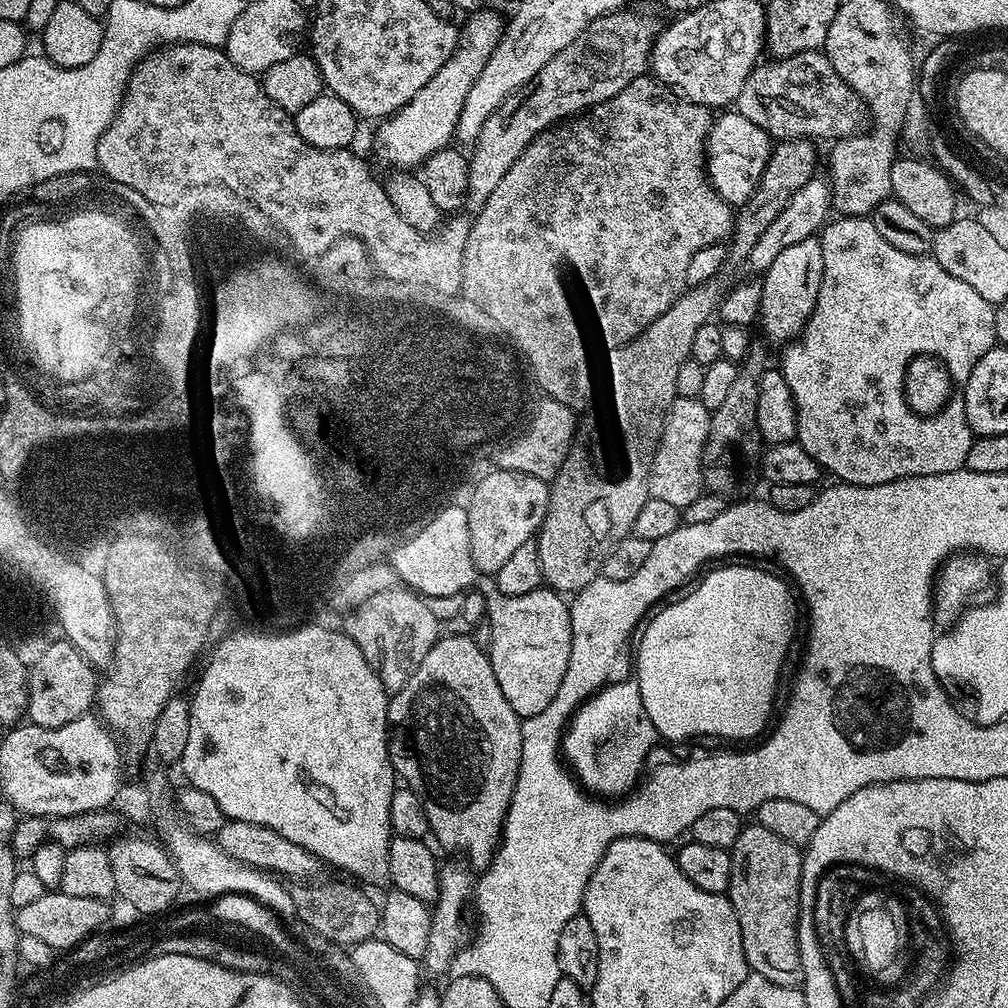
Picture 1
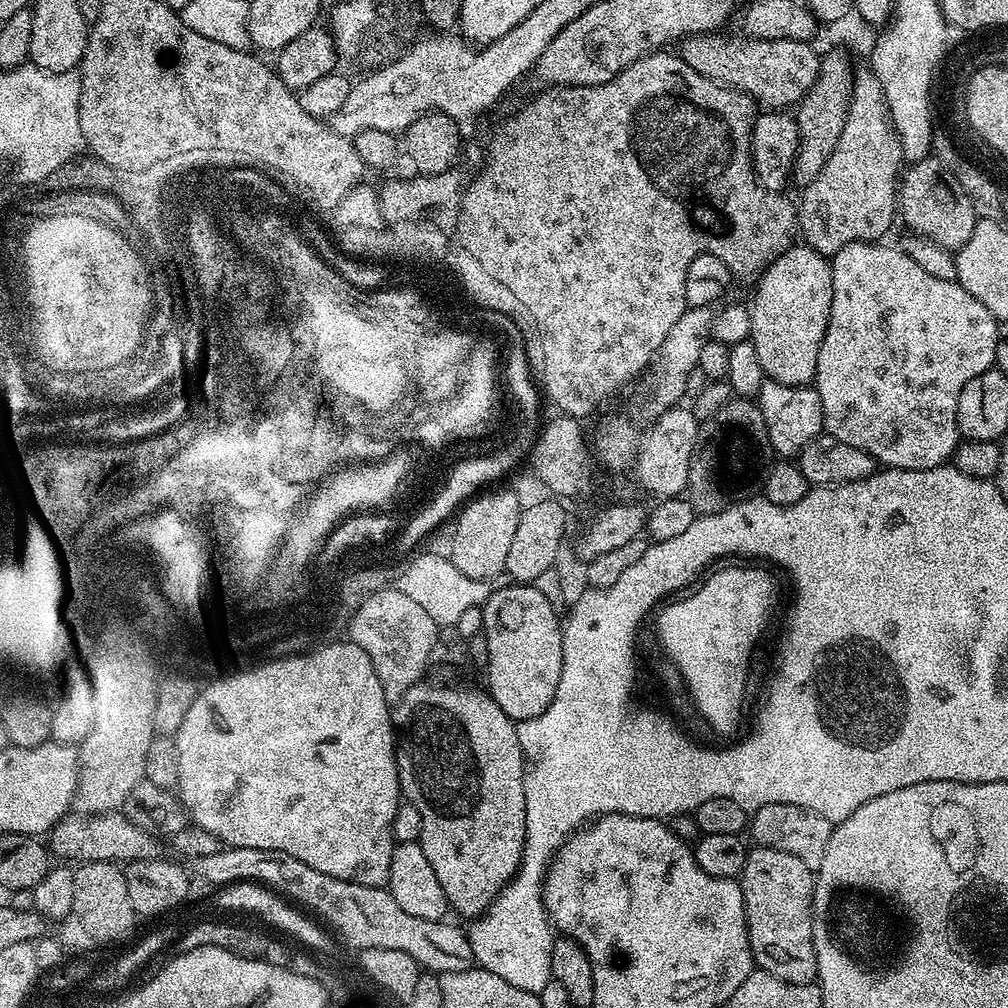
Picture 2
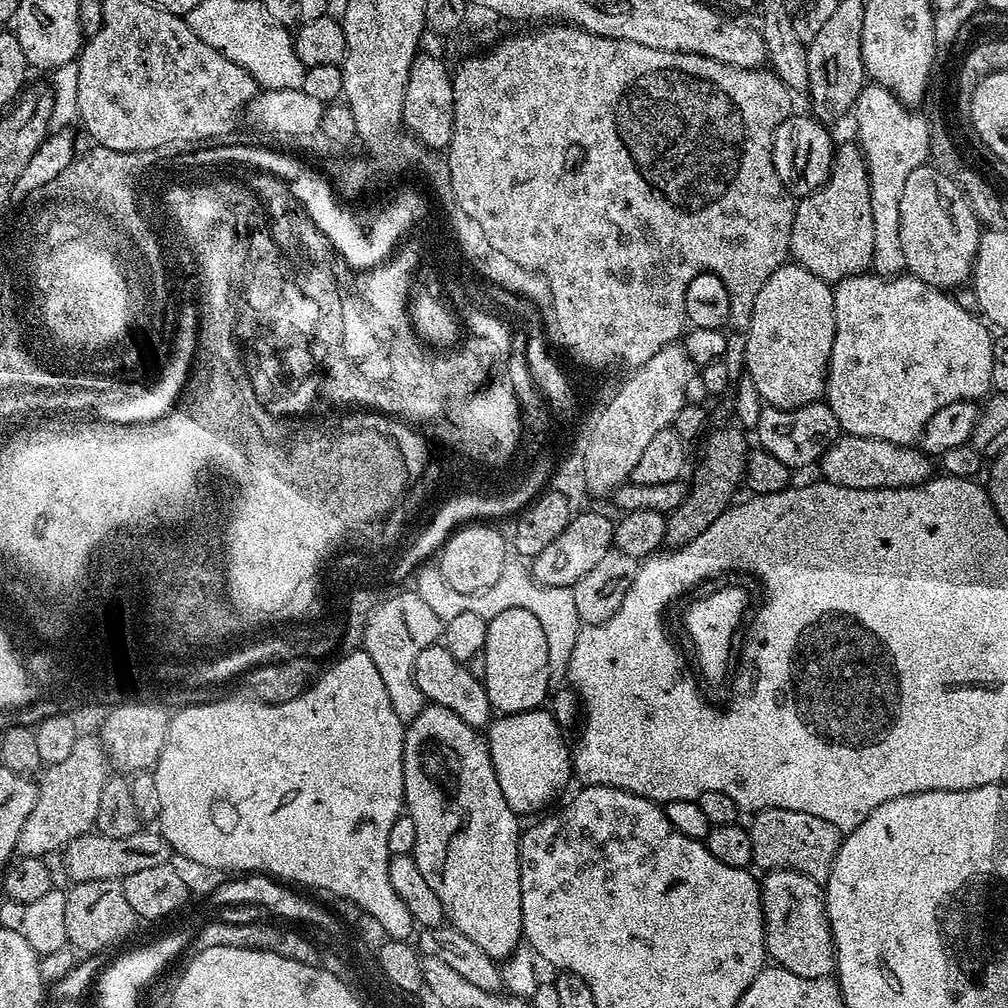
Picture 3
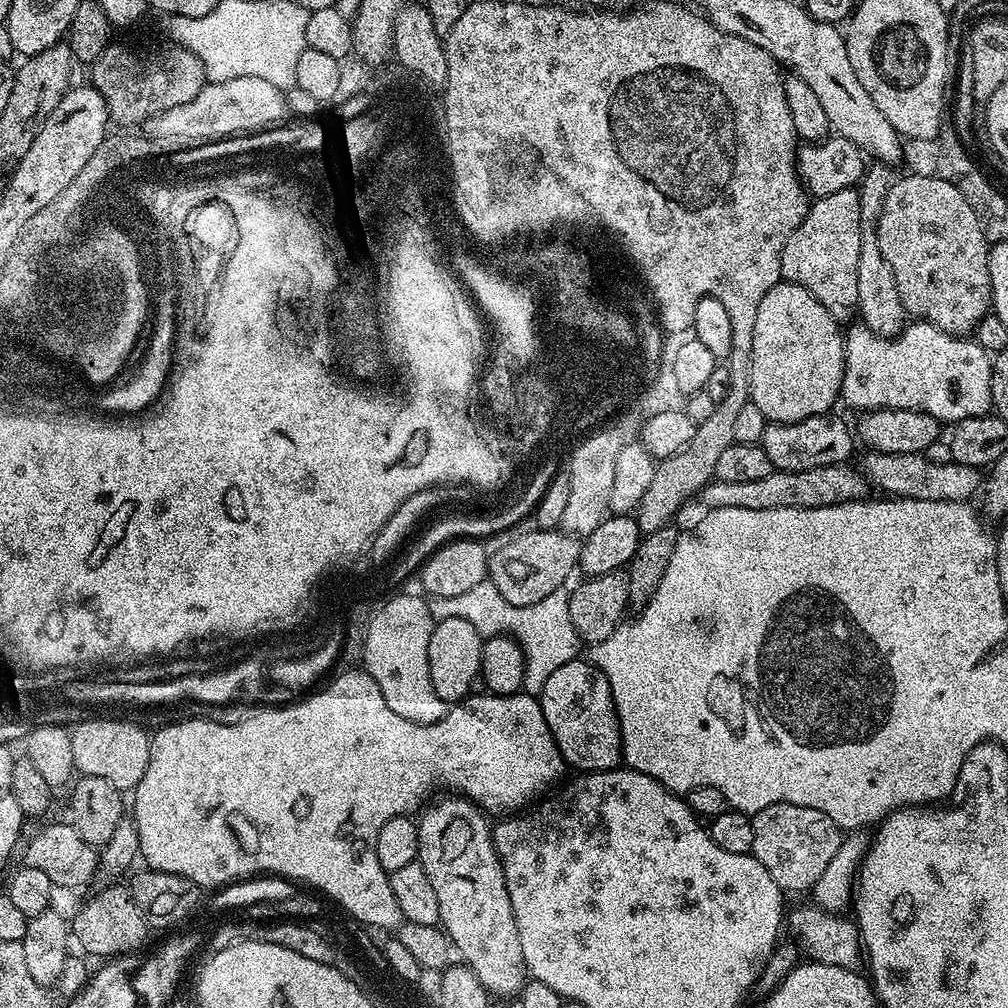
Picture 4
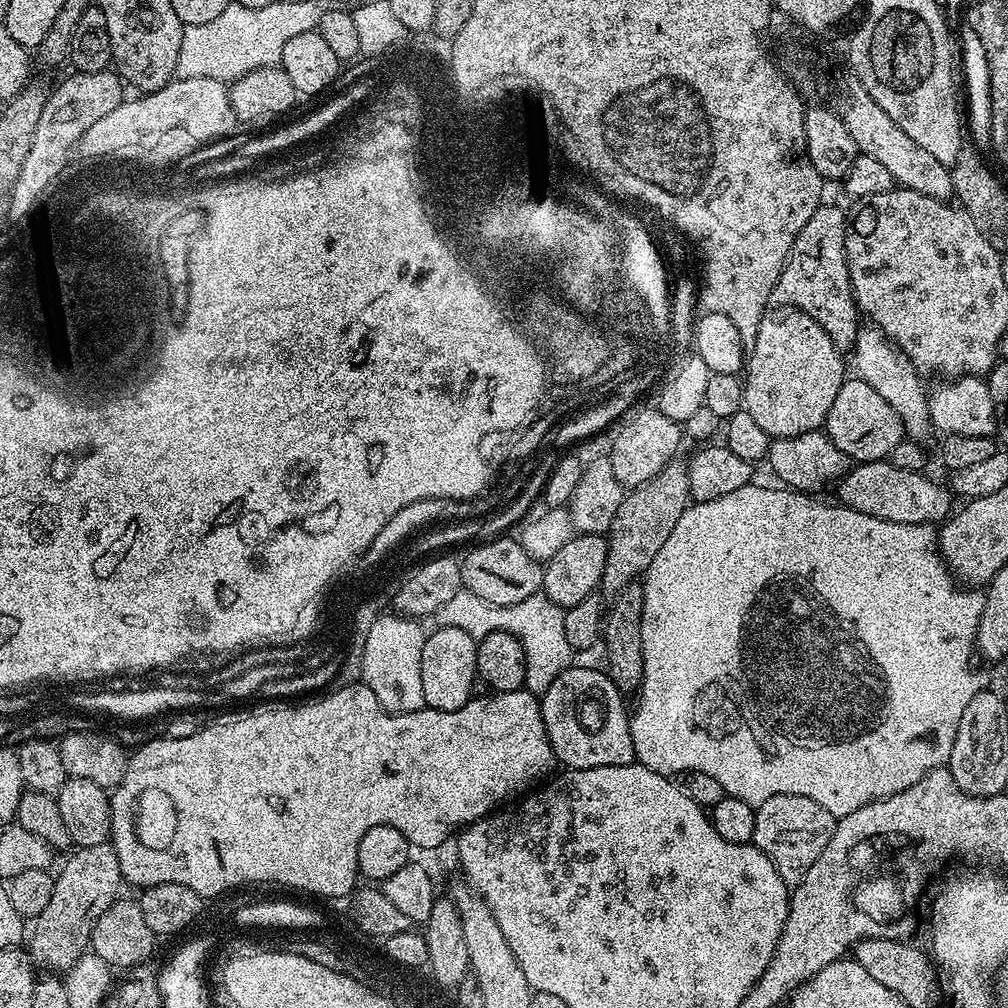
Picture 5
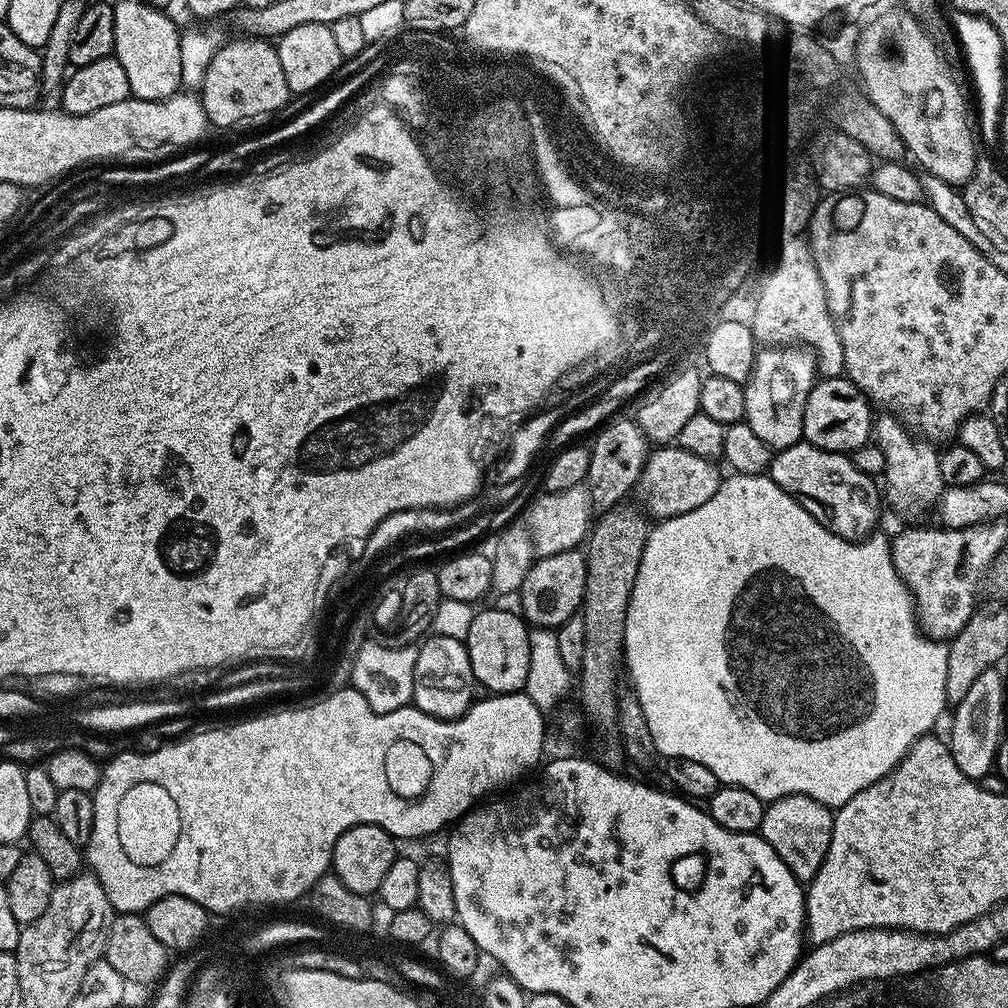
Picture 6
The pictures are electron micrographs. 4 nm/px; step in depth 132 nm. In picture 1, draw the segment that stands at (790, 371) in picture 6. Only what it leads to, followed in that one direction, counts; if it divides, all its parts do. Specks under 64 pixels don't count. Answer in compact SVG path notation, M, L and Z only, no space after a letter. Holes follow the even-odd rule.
M816 236L789 246L787 250L782 250L782 254L778 254L778 258L774 258L774 262L770 262L770 266L762 274L762 306L758 324L759 327L764 327L763 335L773 345L787 345L799 336L818 302L821 286L822 246Z

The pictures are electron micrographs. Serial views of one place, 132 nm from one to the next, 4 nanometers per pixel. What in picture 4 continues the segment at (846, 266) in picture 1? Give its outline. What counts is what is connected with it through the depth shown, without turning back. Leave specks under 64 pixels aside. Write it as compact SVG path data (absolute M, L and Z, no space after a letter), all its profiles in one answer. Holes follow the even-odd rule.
M924 320L905 323L904 329L895 338L880 336L871 332L863 322L856 322L847 329L844 341L844 377L840 394L843 403L860 408L861 413L905 408L911 412L925 412L941 422L987 416L993 411L992 362L993 357L975 339L952 336Z

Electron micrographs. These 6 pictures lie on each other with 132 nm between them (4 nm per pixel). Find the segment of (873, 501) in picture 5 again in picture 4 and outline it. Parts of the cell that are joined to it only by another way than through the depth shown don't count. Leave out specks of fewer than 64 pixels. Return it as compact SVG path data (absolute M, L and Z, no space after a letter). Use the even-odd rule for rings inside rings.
M845 462L842 464L831 464L830 466L822 466L821 468L815 468L814 470L798 470L797 472L781 472L774 470L770 474L766 474L766 478L757 478L755 482L726 482L725 480L713 479L711 484L705 486L700 491L698 500L705 505L705 509L711 510L714 508L729 508L730 506L738 506L738 510L782 510L783 508L817 508L818 506L834 506L835 504L845 504L851 500L863 500L869 495L870 485L867 476L864 475L863 471L859 467L851 468L851 463Z

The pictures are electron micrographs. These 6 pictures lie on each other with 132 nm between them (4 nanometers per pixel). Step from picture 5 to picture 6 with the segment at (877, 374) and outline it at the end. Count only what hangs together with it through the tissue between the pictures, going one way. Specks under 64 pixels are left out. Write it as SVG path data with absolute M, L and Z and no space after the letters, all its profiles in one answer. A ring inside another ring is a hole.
M881 411L874 420L874 443L886 454L886 470L882 477L886 500L900 512L931 509L939 501L946 485L942 482L940 452L933 441L913 434L908 425L891 412ZM888 487L888 492L887 488Z

